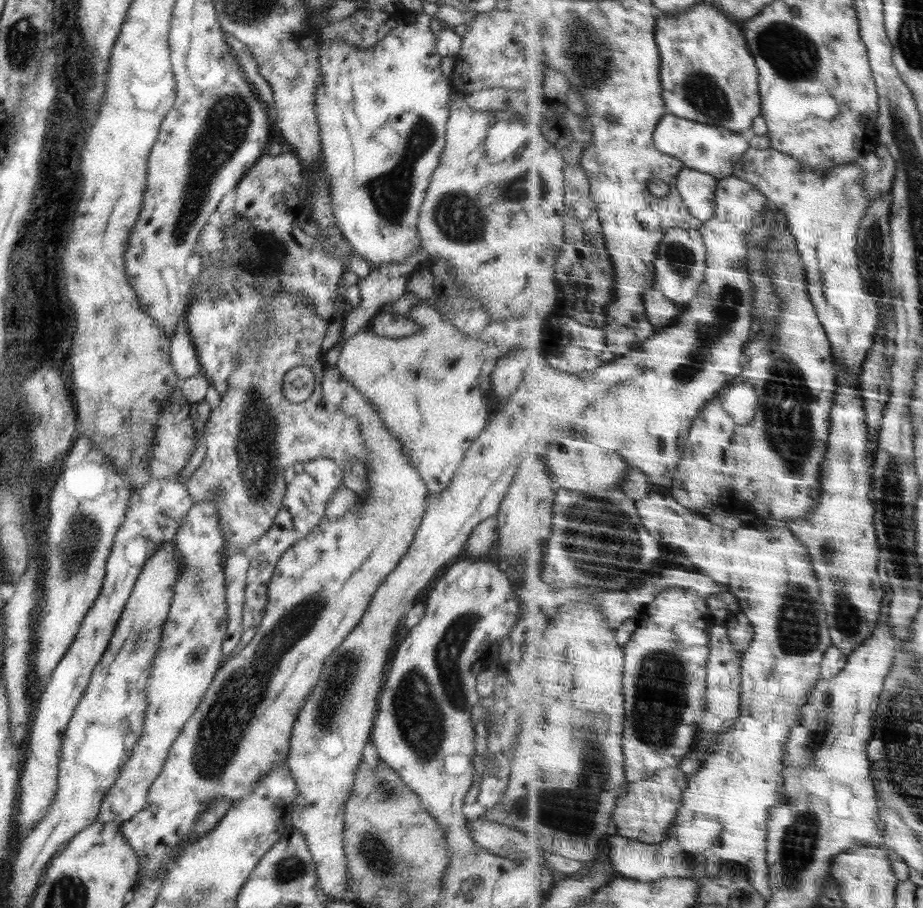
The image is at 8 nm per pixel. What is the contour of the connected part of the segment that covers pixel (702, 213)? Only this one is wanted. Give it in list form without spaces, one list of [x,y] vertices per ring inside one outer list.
[[[690,167],[680,172],[679,191],[694,216],[709,221],[715,215],[718,181],[714,175]]]

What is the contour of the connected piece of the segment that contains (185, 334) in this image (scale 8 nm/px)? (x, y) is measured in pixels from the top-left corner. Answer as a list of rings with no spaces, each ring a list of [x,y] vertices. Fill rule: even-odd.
[[[183,325],[176,328],[176,332],[169,335],[169,340],[171,341],[168,357],[170,366],[174,368],[174,372],[176,372],[176,376],[179,377],[180,381],[201,373],[198,370],[197,351],[187,326]]]

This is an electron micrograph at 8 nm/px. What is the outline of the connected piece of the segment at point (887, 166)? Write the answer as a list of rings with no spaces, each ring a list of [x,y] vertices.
[[[882,144],[872,149],[861,162],[866,168],[866,188],[872,196],[871,204],[874,205],[878,198],[888,196],[893,189],[898,162],[890,149]]]

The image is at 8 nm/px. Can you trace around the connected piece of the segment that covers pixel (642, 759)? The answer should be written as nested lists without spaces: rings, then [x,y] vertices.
[[[670,588],[662,592],[648,610],[644,610],[640,628],[624,646],[626,654],[625,692],[626,722],[624,722],[624,756],[626,780],[630,784],[646,780],[657,771],[679,767],[694,750],[702,720],[708,711],[710,640],[717,619],[708,608],[708,600],[688,588]]]

